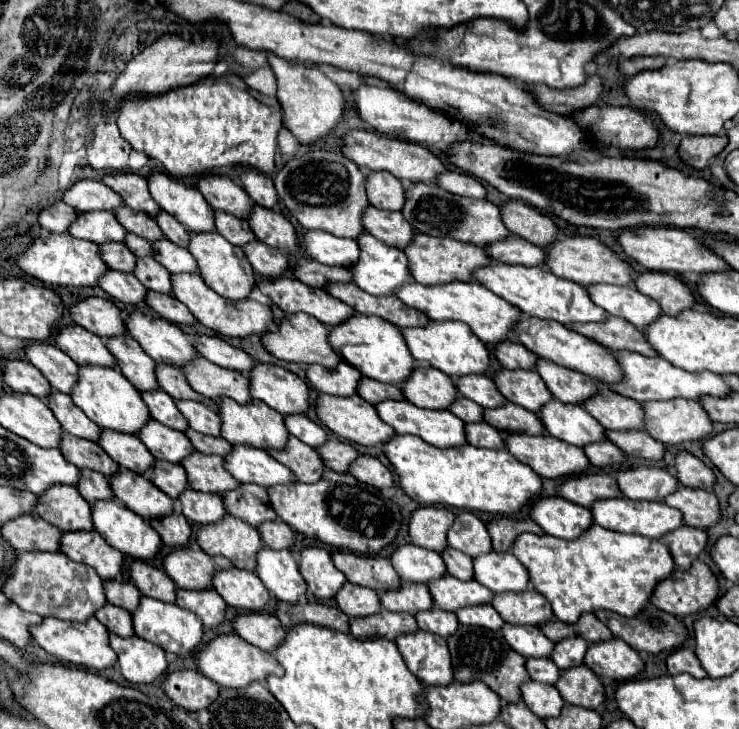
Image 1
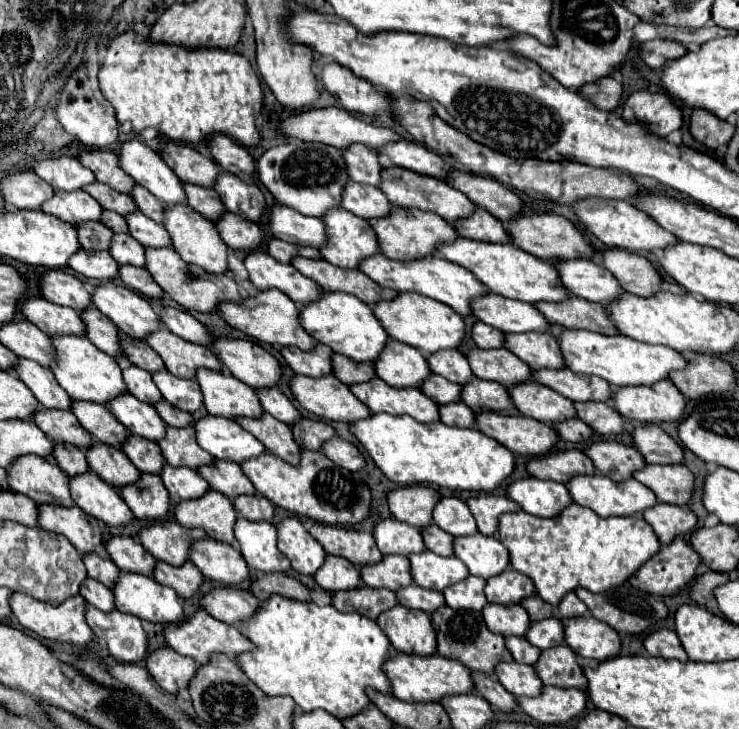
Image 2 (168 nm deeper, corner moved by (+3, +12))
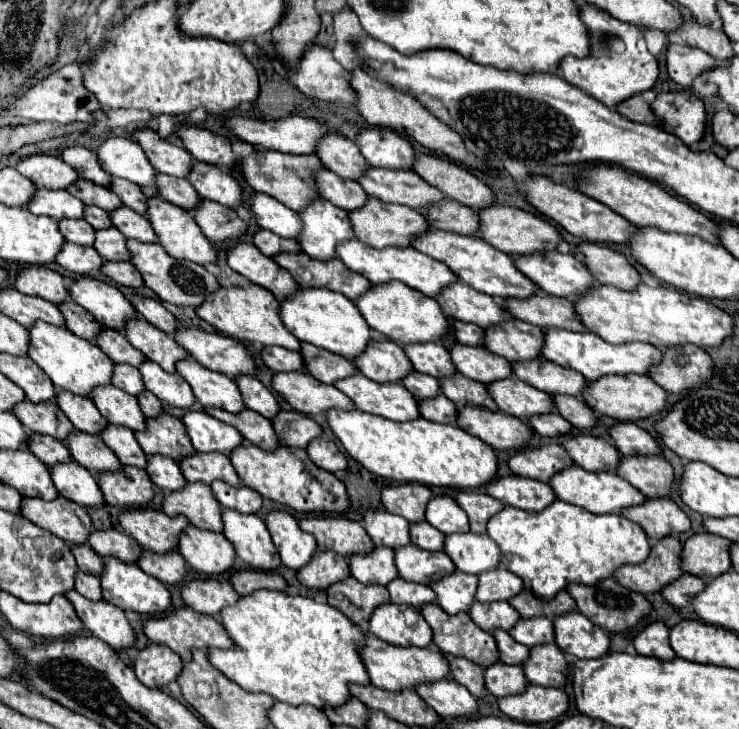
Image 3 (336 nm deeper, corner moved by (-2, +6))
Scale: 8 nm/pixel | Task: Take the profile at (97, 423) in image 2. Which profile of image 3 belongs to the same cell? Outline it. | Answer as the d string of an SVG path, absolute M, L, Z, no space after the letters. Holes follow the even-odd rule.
M57 390L55 402L63 410L63 414L73 422L73 426L81 432L99 434L107 426L107 420L99 414L97 406L85 396L71 394L67 390Z

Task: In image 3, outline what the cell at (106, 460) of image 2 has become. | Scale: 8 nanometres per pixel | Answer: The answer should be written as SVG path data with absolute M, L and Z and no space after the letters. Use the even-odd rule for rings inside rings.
M73 430L67 436L67 448L69 448L73 460L79 462L81 466L85 466L87 470L91 470L93 474L97 474L101 470L119 470L121 468L115 454L111 450L107 450L107 446L103 444L103 440L97 434Z

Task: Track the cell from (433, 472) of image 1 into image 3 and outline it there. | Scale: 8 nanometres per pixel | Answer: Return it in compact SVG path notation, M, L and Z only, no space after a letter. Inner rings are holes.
M327 410L325 416L347 454L375 476L397 482L419 482L425 486L477 488L491 482L497 474L497 456L493 448L459 426L435 424L425 418L393 422L361 410Z

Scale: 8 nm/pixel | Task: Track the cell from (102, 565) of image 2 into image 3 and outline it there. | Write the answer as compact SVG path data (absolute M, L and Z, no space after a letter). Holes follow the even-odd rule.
M71 544L69 546L75 560L77 560L77 566L83 570L83 572L89 572L89 574L95 574L99 576L99 570L103 566L103 560L99 554L95 554L95 550L91 550L87 544Z

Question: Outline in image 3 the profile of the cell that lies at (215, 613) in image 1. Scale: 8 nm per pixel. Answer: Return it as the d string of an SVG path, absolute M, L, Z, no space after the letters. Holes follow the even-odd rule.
M143 550L137 560L137 566L167 586L179 584L187 574L185 560L177 550L171 550L165 554Z

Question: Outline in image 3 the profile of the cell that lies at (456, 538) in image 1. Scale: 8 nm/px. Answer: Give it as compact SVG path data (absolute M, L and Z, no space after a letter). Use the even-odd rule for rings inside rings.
M435 496L427 502L425 520L443 534L469 532L469 518L449 496Z

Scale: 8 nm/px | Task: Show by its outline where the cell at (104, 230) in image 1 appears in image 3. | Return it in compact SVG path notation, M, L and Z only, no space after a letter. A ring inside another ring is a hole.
M37 188L33 198L27 202L27 210L37 216L49 216L53 220L83 218L85 204L71 196L67 190L43 190Z

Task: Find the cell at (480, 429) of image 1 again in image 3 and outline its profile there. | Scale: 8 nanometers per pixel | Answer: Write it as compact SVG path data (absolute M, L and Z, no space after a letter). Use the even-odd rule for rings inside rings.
M443 394L425 398L425 400L417 400L417 404L419 404L419 414L425 420L433 420L433 422L441 422L441 424L455 424L457 408L453 406L453 402L447 402L447 398L443 398Z

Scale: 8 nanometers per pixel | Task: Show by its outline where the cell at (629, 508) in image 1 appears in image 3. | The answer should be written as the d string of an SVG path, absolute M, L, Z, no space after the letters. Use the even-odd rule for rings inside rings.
M575 464L567 466L561 474L555 474L549 480L549 486L559 500L581 506L593 514L619 514L621 508L645 502L645 496L639 494L631 484L623 482L623 478L619 478L615 472L587 472Z

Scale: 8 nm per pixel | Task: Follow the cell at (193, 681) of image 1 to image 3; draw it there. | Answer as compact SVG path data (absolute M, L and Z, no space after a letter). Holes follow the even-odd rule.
M147 644L133 660L133 672L139 682L151 688L163 688L179 676L183 662L163 644Z

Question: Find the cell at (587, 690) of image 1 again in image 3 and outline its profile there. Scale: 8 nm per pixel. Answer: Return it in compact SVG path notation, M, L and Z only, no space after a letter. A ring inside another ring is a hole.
M555 644L533 646L529 650L527 662L523 662L521 668L527 682L531 684L563 688L567 682L567 662Z

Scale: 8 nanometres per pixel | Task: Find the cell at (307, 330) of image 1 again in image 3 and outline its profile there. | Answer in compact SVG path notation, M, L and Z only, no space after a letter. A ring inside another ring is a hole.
M249 284L247 288L241 286L231 286L231 288L219 288L213 294L207 294L203 304L195 308L197 316L211 324L215 330L241 340L241 342L259 342L263 346L283 346L287 350L297 350L299 352L299 340L285 330L279 314L277 314L279 302L267 288L261 288L257 284Z

